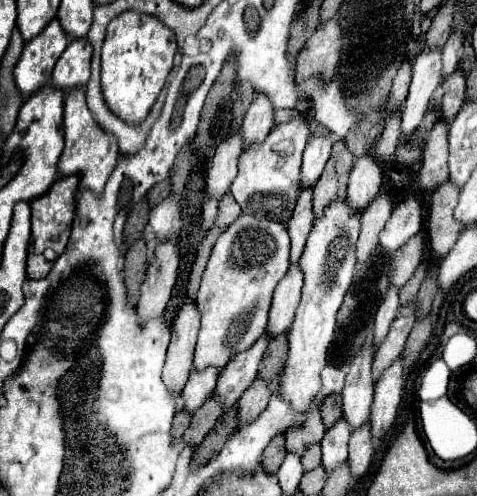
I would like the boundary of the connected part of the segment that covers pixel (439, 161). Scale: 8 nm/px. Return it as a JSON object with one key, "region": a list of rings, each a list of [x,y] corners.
{"region":[[[437,119],[433,125],[429,137],[425,139],[425,151],[423,151],[423,165],[419,169],[419,187],[427,193],[431,193],[435,187],[441,185],[441,181],[447,179],[447,157],[449,157],[449,143],[447,143],[447,123],[445,119]]]}

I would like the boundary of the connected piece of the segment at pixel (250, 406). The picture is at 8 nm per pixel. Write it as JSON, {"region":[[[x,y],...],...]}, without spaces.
{"region":[[[255,379],[253,385],[241,395],[239,399],[239,425],[245,419],[253,419],[253,415],[259,415],[271,397],[271,387],[263,379]]]}

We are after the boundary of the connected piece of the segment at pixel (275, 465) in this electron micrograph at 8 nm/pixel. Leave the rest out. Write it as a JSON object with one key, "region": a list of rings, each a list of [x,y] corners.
{"region":[[[279,433],[273,437],[273,441],[263,451],[263,467],[269,473],[277,473],[281,467],[281,459],[285,457],[285,435]]]}

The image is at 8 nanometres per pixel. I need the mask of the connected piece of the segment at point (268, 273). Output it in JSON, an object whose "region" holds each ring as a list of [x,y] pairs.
{"region":[[[239,215],[217,239],[207,269],[201,279],[197,303],[201,311],[201,329],[195,347],[195,367],[225,367],[231,355],[245,351],[265,333],[273,291],[289,269],[289,233],[287,225],[273,219],[255,219]]]}

